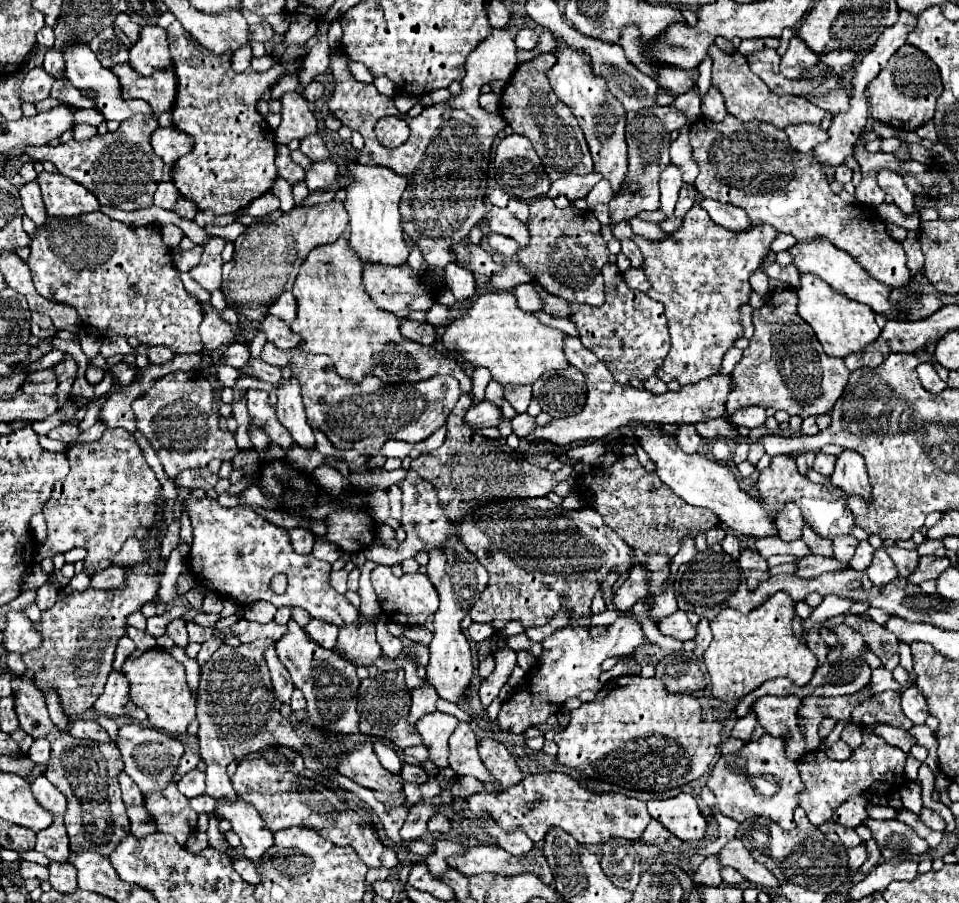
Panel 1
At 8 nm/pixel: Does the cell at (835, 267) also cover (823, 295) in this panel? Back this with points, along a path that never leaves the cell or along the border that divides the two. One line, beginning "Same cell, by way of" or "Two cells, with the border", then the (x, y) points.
Two cells, with the border (801, 274), (814, 274), (821, 278), (821, 280), (824, 280), (829, 286), (832, 286), (834, 291), (863, 304)

